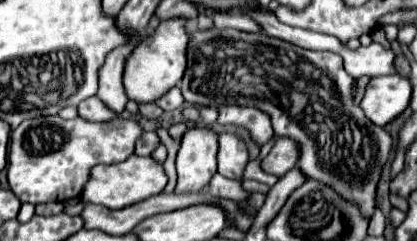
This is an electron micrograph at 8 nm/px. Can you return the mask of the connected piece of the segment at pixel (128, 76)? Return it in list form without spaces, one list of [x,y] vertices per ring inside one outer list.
[[[171,18],[163,20],[153,34],[149,34],[127,58],[123,72],[123,86],[129,98],[141,102],[155,102],[161,98],[171,86],[175,86],[187,68],[187,46],[189,32],[185,30],[187,18]]]

